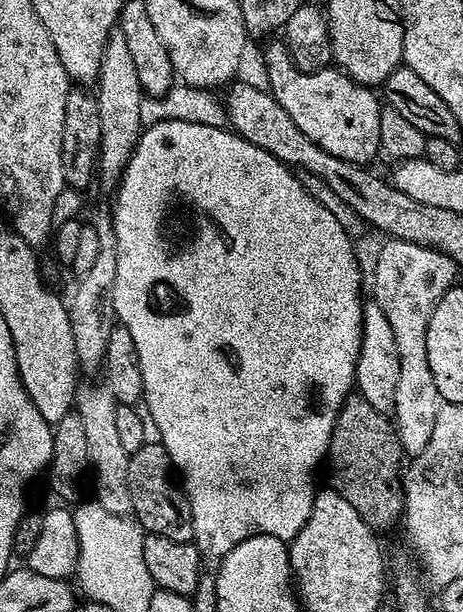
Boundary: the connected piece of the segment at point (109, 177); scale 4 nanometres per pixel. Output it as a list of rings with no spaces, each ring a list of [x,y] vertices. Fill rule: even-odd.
[[[121,32],[110,35],[104,48],[100,72],[96,79],[96,97],[100,108],[100,144],[98,145],[97,173],[102,178],[102,186],[113,191],[121,176],[131,152],[136,148],[138,138],[142,135],[144,125],[141,122],[141,102],[143,100],[140,79],[136,76],[136,67],[132,61],[132,52],[128,49],[128,40]]]

